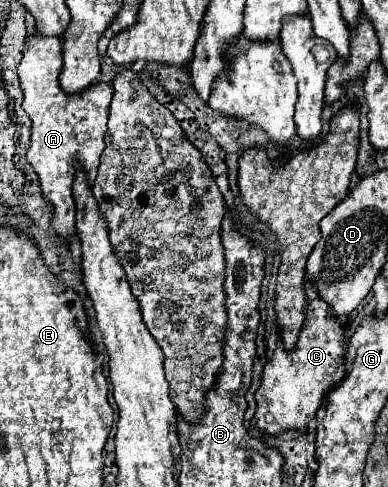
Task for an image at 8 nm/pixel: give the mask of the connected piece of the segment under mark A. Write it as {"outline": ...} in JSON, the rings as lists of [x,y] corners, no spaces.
{"outline":[[[34,31],[26,35],[22,61],[18,65],[20,87],[24,93],[24,111],[32,121],[32,145],[28,149],[28,161],[36,169],[42,185],[44,197],[54,205],[54,221],[52,227],[56,233],[70,241],[76,233],[74,227],[74,199],[72,199],[72,181],[74,181],[74,161],[78,161],[84,171],[88,173],[88,183],[92,185],[98,173],[100,155],[104,151],[104,135],[106,135],[106,121],[108,109],[112,99],[112,85],[110,83],[94,83],[80,93],[66,93],[58,83],[58,75],[62,69],[62,39],[60,37],[44,37],[42,33]]]}

